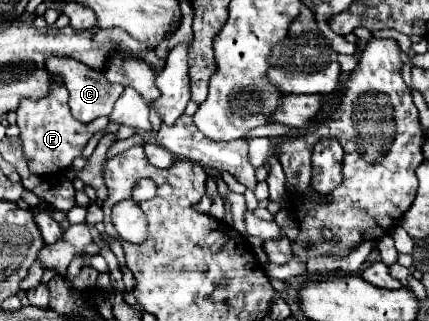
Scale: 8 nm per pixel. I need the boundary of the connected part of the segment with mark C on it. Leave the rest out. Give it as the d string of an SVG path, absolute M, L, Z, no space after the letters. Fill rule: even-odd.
M49 58L47 60L47 70L63 80L65 88L69 90L71 114L79 122L91 122L99 116L109 116L111 110L113 110L113 104L119 98L119 94L123 94L123 86L107 82L107 78L103 78L101 72L95 72L89 66L85 66L81 62L75 62L73 58Z

